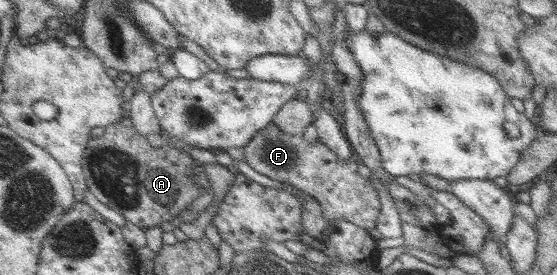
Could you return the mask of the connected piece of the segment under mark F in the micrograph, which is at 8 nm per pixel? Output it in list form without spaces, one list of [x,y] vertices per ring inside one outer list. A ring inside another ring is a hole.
[[[269,123],[257,131],[252,139],[242,147],[245,162],[250,169],[266,175],[268,179],[288,183],[296,189],[316,199],[322,210],[326,223],[336,219],[352,223],[360,229],[374,228],[374,221],[379,214],[378,194],[370,184],[369,178],[363,178],[356,172],[357,162],[354,158],[338,161],[332,151],[320,142],[308,144],[301,135],[288,135]]]

